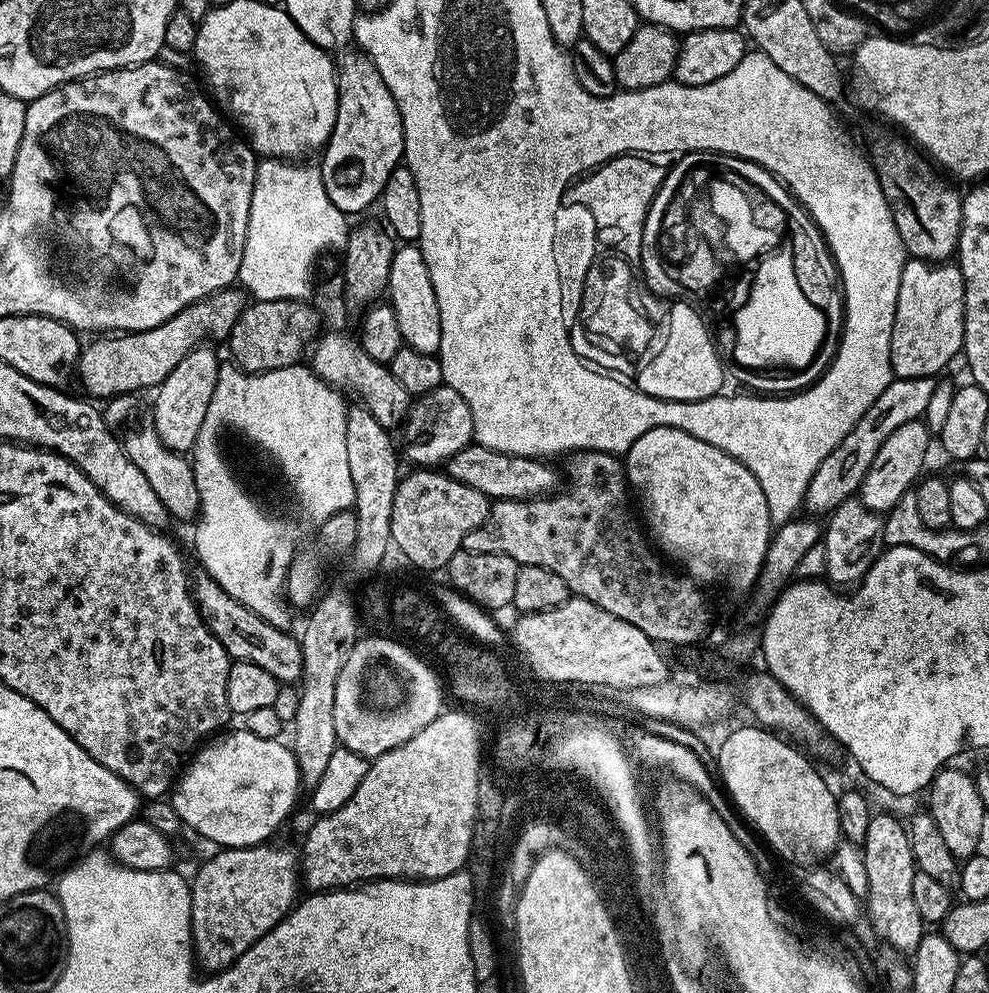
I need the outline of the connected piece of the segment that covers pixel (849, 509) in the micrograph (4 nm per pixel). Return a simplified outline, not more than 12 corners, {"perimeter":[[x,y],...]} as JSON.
{"perimeter":[[843,500],[822,528],[827,581],[859,583],[885,547],[883,519]]}

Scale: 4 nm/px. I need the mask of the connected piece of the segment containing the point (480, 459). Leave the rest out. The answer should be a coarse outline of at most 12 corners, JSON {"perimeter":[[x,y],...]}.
{"perimeter":[[473,442],[446,475],[493,501],[535,500],[561,487],[540,458]]}

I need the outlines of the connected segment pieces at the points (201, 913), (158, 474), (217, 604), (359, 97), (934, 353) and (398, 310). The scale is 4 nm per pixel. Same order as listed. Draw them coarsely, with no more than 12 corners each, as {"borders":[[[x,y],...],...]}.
{"borders":[[[223,849],[191,877],[192,951],[230,967],[302,892],[297,853]],[[136,394],[111,397],[106,426],[169,517],[200,504],[189,457],[154,430]],[[205,571],[192,598],[233,661],[281,685],[304,674],[299,639],[232,598]],[[337,55],[336,121],[318,161],[346,214],[405,159],[378,66]],[[908,258],[890,334],[895,379],[964,347],[959,263]],[[415,243],[393,251],[386,292],[405,345],[437,355],[438,298]]]}

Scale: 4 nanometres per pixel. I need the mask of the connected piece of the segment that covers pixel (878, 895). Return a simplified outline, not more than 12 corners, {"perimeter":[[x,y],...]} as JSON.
{"perimeter":[[877,811],[862,849],[872,928],[915,952],[926,925],[905,821]]}

